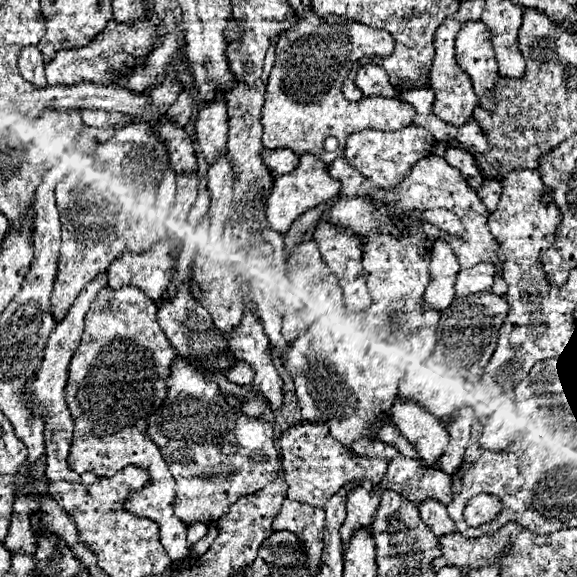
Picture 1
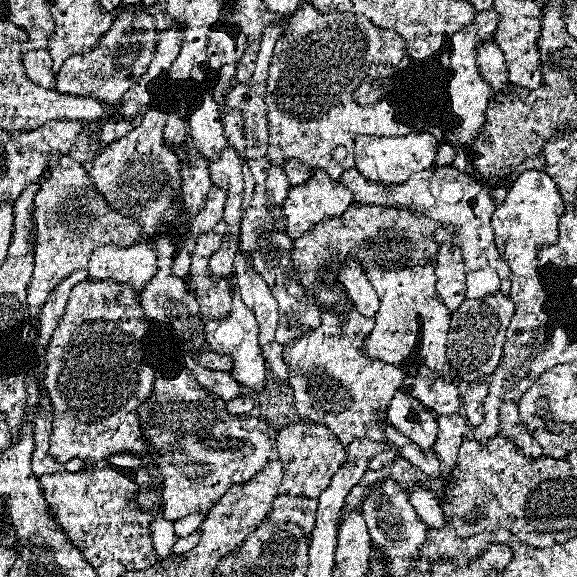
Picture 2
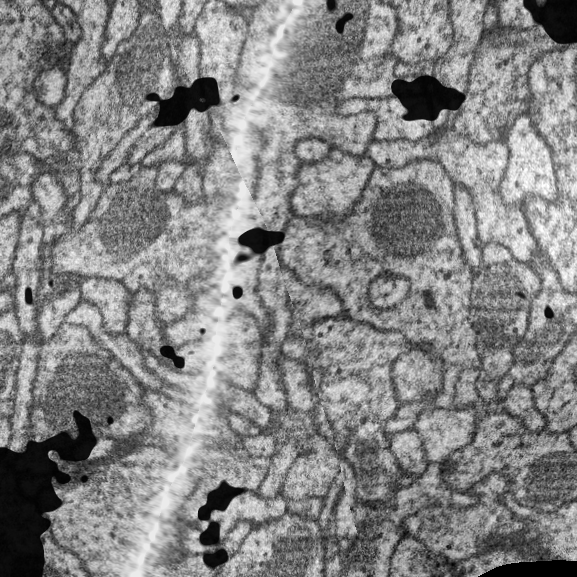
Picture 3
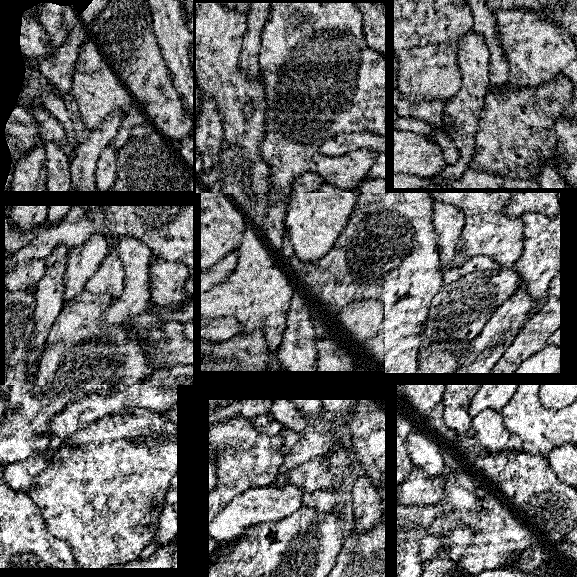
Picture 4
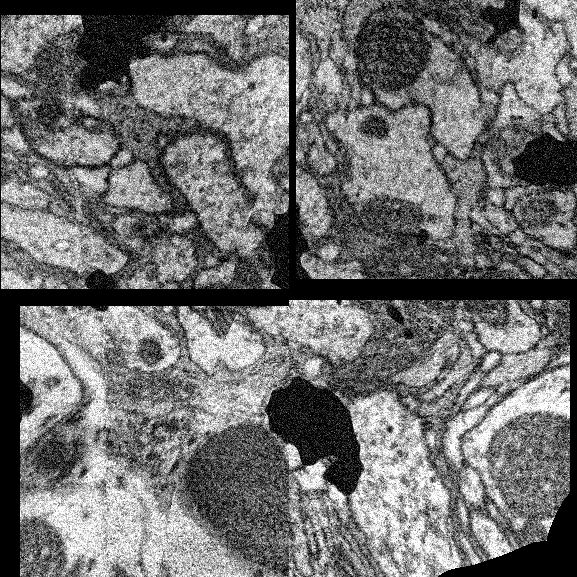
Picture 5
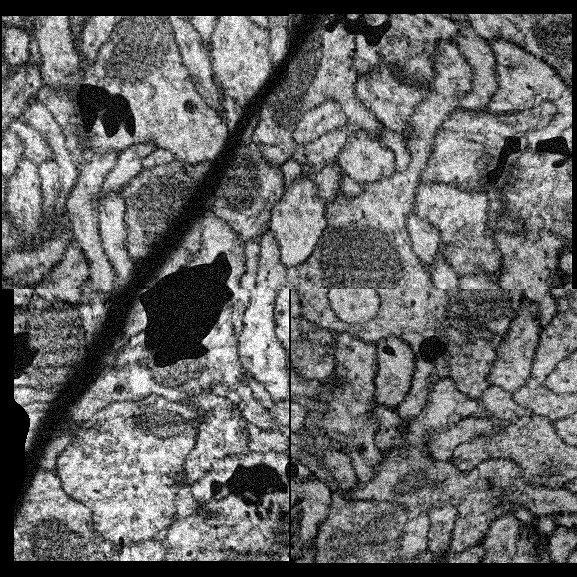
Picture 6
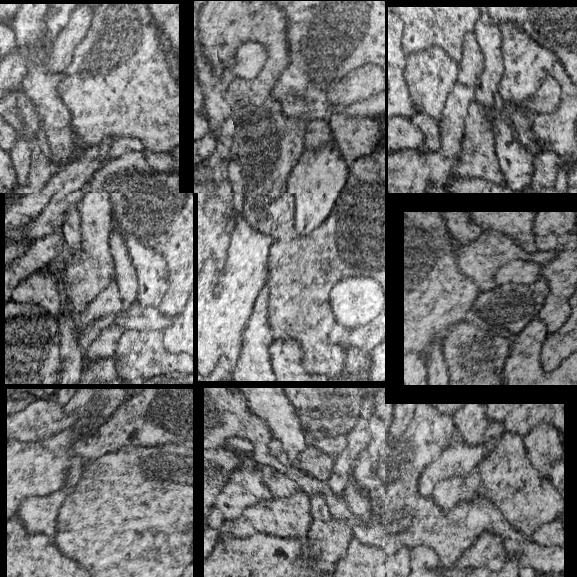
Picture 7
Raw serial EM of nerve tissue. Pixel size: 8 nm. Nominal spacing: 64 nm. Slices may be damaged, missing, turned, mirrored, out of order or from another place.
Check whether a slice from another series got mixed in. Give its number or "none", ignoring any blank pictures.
5

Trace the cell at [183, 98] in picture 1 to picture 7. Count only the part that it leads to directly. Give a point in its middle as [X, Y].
[161, 163]

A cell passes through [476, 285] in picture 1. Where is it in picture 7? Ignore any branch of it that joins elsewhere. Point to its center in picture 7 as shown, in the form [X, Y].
[521, 272]

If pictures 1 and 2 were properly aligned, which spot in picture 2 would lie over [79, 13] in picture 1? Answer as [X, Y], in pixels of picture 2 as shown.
[87, 22]

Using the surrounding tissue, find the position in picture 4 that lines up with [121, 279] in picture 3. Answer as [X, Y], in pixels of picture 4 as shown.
[154, 248]

